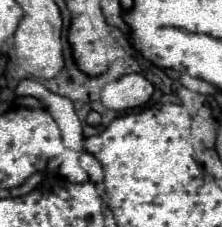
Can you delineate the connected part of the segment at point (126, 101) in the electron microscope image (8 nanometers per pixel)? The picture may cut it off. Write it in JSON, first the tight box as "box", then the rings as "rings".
{"box":[102,74,154,110],"rings":[[[128,74],[102,88],[102,104],[110,110],[128,110],[146,104],[154,94],[154,86],[142,74]]]}

